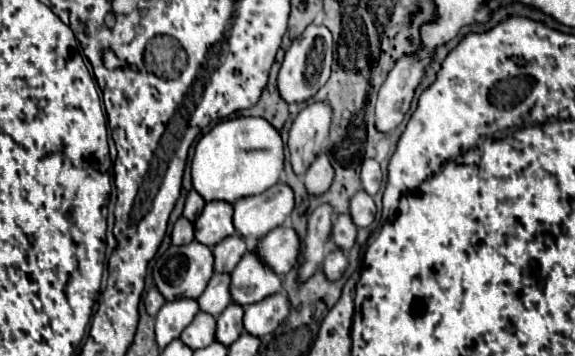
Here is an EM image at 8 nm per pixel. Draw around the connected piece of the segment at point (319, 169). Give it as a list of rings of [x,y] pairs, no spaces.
[[[320,153],[318,159],[310,165],[310,169],[304,175],[304,187],[306,187],[308,195],[312,195],[312,197],[324,195],[332,183],[332,177],[334,177],[334,169],[332,169],[330,161],[324,153]]]

